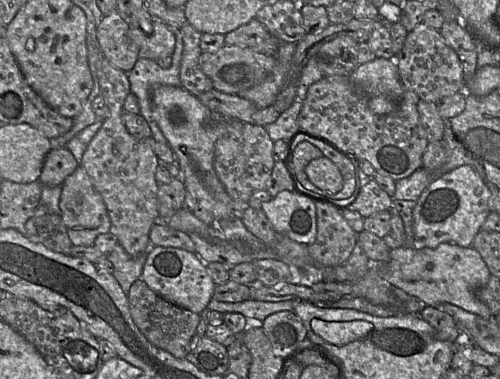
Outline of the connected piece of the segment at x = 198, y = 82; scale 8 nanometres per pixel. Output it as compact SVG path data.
M187 22L182 28L182 35L183 54L179 74L181 86L195 96L215 89L200 65L202 33Z

